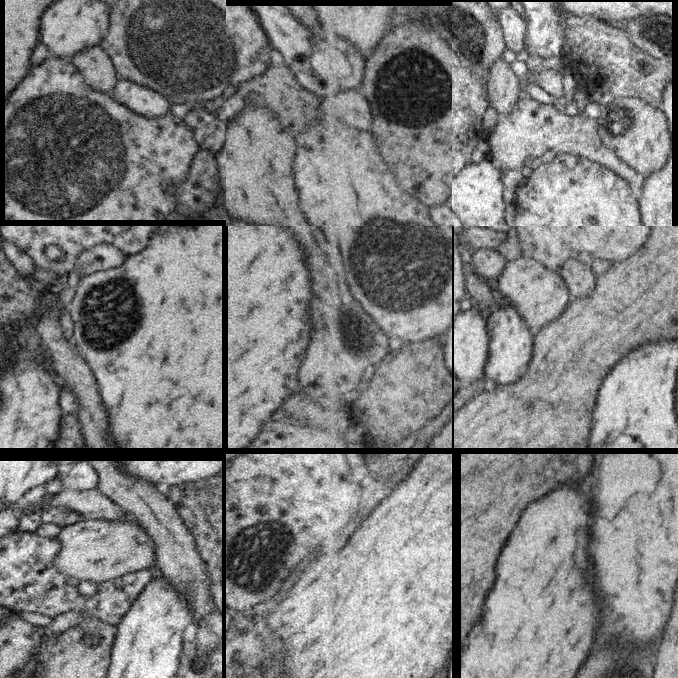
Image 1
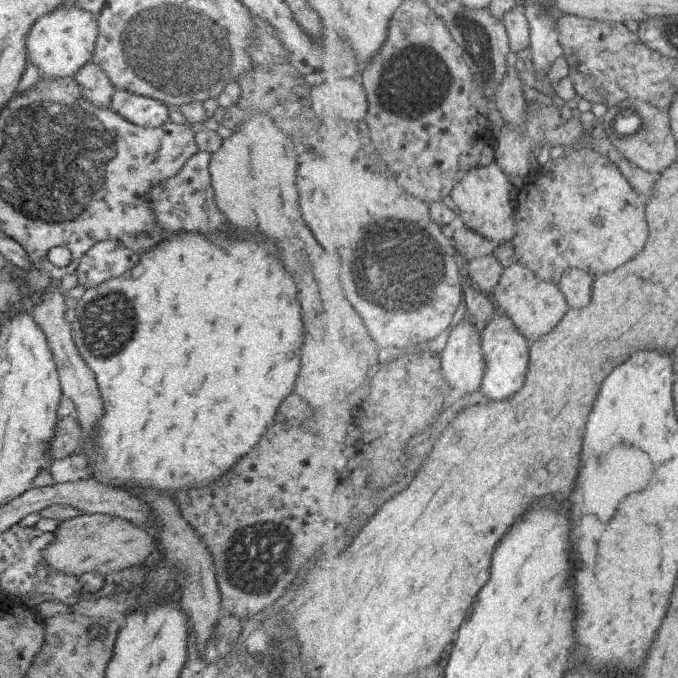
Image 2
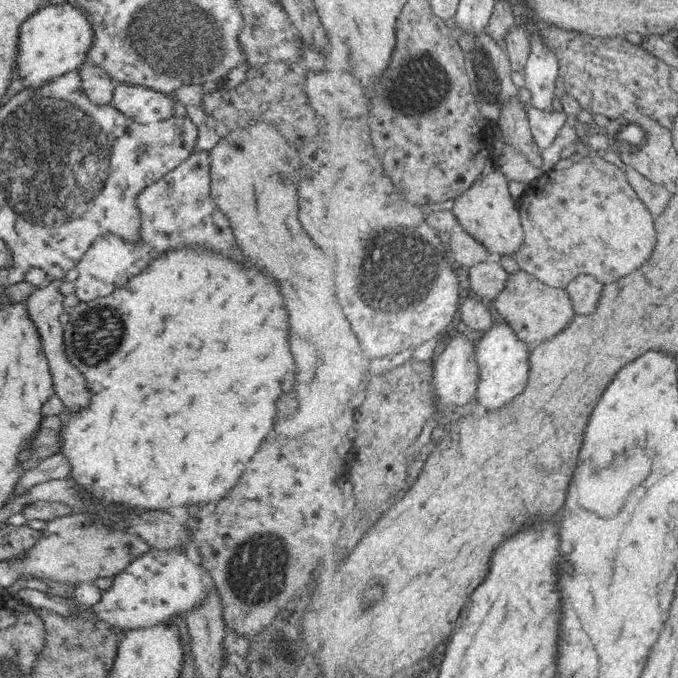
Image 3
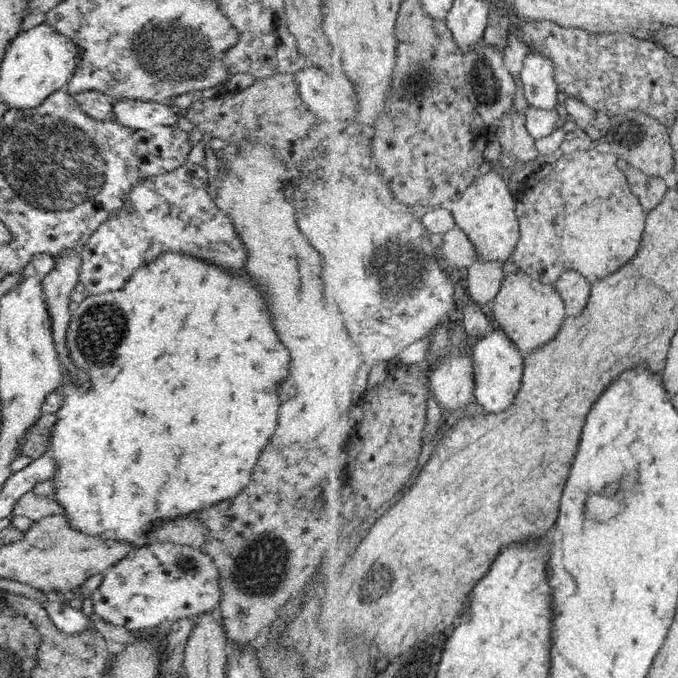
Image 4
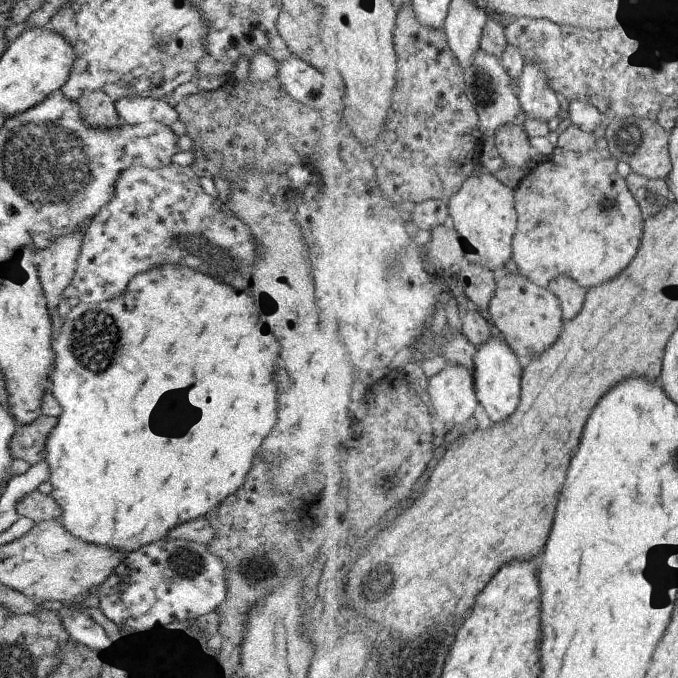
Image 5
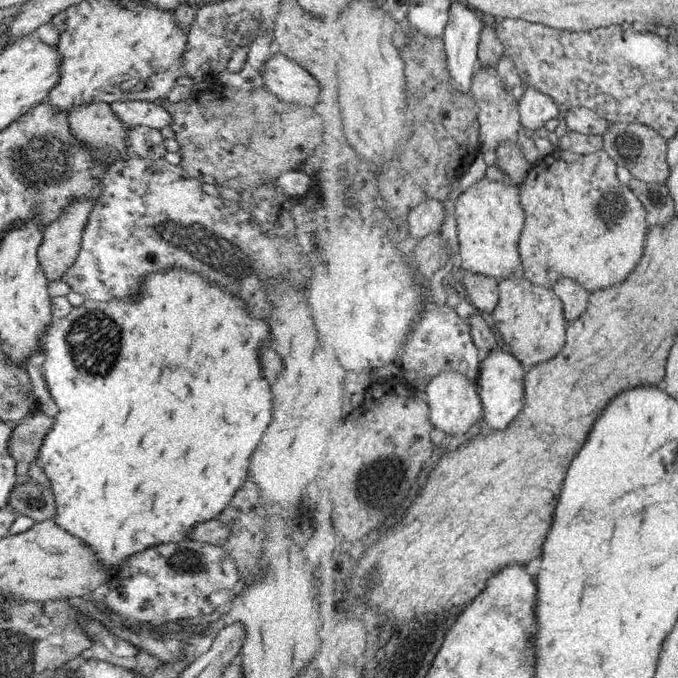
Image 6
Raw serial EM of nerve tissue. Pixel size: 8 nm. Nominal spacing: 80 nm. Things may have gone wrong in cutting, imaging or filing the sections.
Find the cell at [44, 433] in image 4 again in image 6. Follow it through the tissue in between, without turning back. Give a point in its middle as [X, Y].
[26, 439]

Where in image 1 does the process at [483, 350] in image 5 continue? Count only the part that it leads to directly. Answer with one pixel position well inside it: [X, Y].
[511, 337]

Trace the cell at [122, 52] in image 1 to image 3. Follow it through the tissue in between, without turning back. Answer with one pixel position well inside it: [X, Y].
[157, 21]

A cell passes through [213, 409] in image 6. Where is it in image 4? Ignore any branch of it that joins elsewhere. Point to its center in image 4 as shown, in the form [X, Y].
[184, 361]

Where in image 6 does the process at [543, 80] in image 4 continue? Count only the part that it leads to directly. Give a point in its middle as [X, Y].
[537, 107]

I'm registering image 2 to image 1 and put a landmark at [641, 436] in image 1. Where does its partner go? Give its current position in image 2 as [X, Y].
[640, 441]

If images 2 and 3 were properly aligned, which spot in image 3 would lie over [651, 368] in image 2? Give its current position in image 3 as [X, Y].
[660, 365]

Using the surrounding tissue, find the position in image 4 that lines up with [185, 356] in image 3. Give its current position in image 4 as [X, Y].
[189, 352]

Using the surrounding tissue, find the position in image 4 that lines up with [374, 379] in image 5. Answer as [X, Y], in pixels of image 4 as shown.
[374, 378]

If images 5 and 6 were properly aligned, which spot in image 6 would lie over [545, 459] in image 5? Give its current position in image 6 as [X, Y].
[549, 457]

